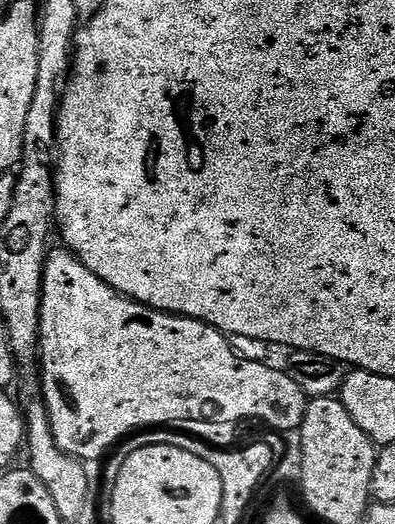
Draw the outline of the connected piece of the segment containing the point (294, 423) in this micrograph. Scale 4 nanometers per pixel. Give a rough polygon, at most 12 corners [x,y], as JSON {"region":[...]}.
{"region":[[43,263],[41,397],[57,448],[130,430],[298,431],[286,369]]}

